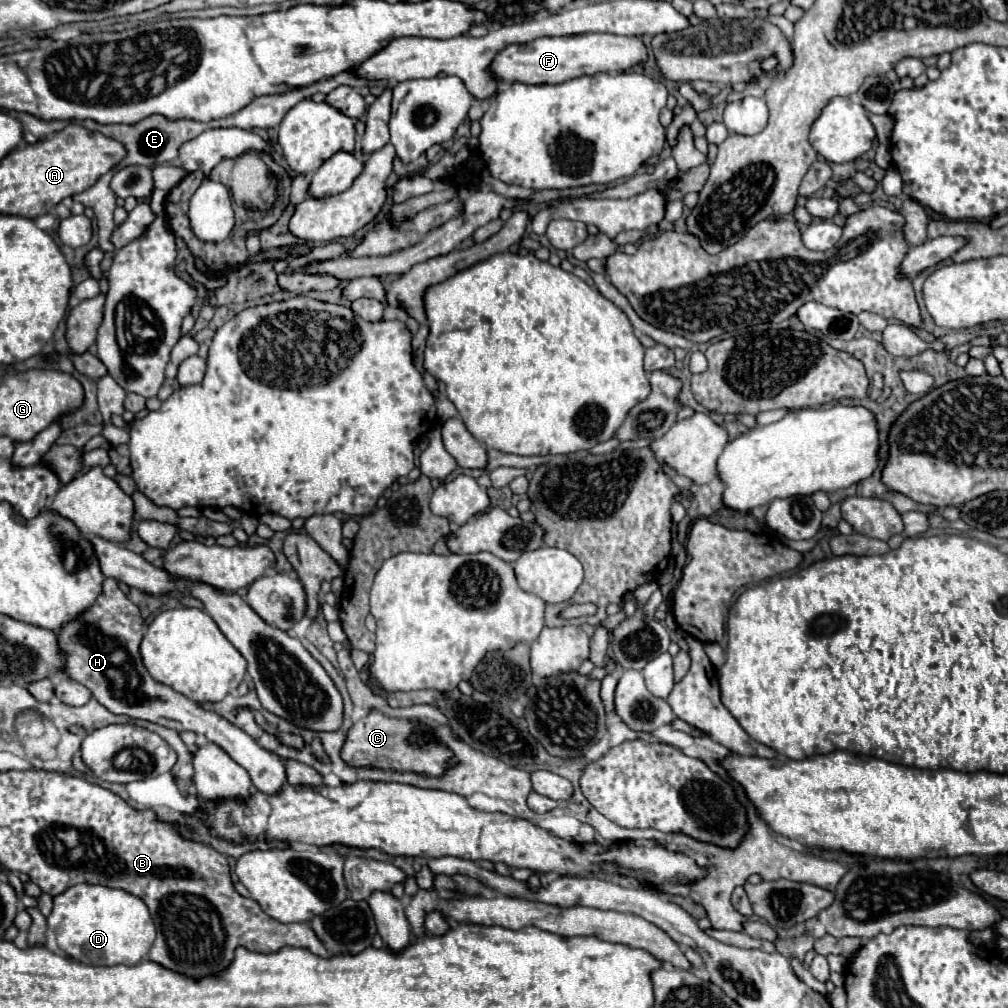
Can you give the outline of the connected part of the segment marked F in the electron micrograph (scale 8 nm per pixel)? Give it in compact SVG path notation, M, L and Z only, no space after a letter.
M587 34L587 36L561 36L561 38L539 38L531 44L511 44L495 58L491 72L499 76L499 82L525 82L525 84L559 84L565 80L593 76L599 72L625 72L647 60L647 48L637 36L615 36L615 34Z

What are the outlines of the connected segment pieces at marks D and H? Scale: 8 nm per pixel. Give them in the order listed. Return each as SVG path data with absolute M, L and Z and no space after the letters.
M77 884L53 898L53 912L47 918L49 928L57 930L57 944L73 960L91 966L135 966L143 962L155 942L155 924L147 906L129 892Z
M105 578L103 590L95 604L83 612L79 618L63 626L59 634L59 648L67 654L65 674L75 678L91 690L97 702L101 702L113 714L125 714L131 718L141 718L155 722L171 730L189 730L203 734L217 746L221 746L239 766L243 766L257 790L265 794L275 794L285 782L283 760L273 758L269 750L261 748L247 732L233 726L221 714L201 708L197 702L175 692L173 688L157 682L143 666L139 644L143 638L143 618L139 608L121 592L115 578Z

